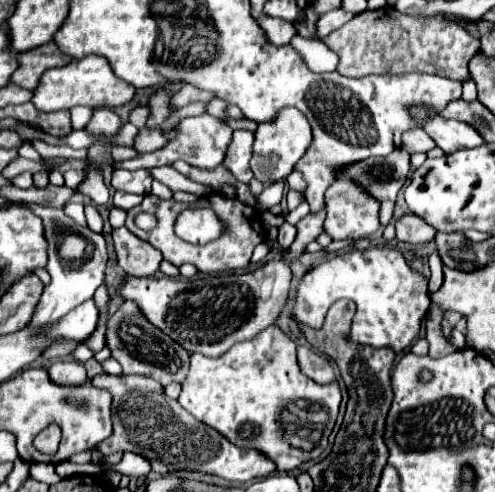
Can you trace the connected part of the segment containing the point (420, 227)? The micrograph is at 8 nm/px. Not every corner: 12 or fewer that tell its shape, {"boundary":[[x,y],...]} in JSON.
{"boundary":[[420,216],[396,222],[396,238],[410,244],[434,240],[436,230]]}

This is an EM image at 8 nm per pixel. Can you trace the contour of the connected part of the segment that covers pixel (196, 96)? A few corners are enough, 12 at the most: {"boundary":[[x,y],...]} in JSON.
{"boundary":[[182,86],[170,106],[174,110],[190,102],[208,102],[214,96],[192,86]]}

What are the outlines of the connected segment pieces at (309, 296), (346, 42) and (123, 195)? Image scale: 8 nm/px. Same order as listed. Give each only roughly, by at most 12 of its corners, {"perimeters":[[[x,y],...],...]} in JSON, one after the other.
{"perimeters":[[[394,248],[344,252],[298,282],[290,318],[318,330],[354,300],[348,340],[396,354],[430,308]],[[362,12],[322,40],[338,72],[468,76],[460,22]],[[114,192],[112,202],[130,210],[142,202],[142,196]]]}

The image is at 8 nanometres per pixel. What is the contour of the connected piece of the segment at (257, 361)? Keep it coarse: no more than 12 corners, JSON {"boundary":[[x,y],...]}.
{"boundary":[[268,326],[190,356],[178,402],[280,472],[316,460],[338,384]]}

